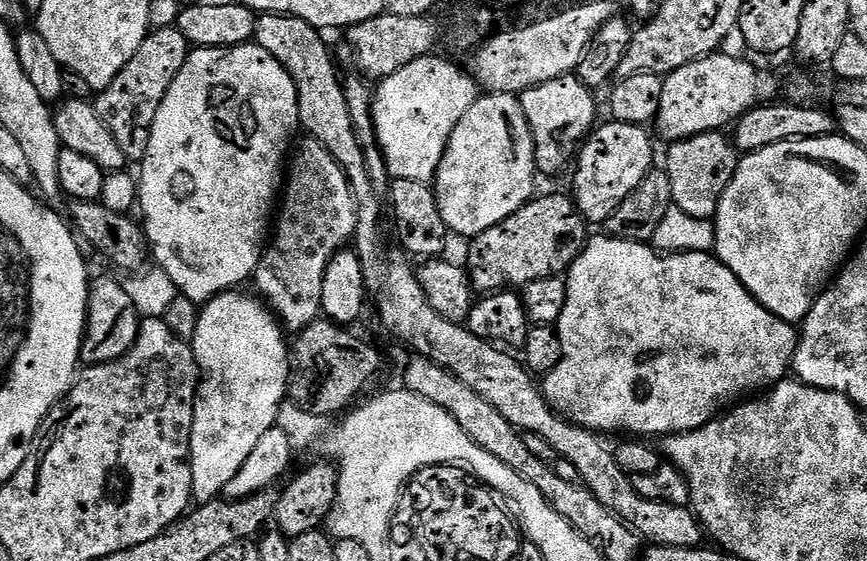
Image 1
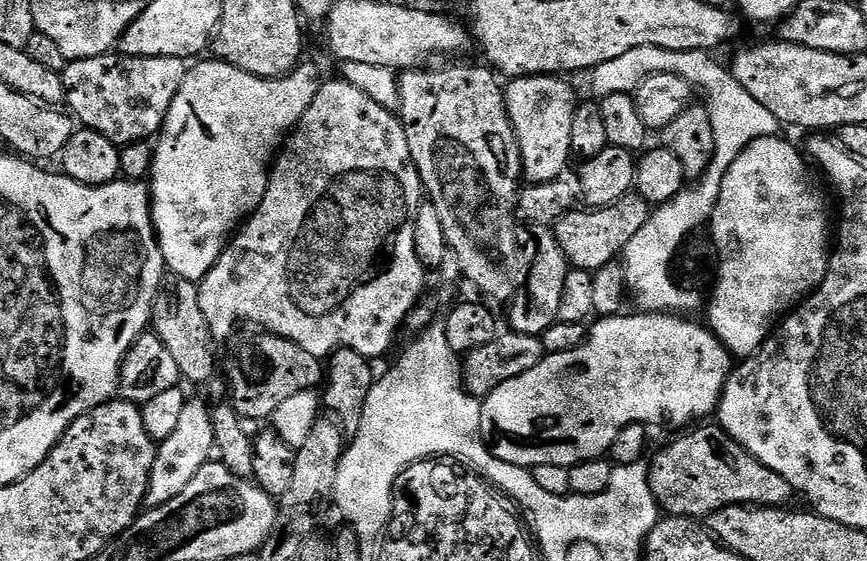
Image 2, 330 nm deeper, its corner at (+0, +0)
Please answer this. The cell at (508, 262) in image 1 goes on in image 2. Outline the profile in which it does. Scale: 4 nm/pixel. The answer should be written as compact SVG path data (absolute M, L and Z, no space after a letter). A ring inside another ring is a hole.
M629 194L608 208L580 211L573 210L566 213L554 225L554 235L572 268L581 268L594 273L615 261L623 253L630 238L634 238L634 234L638 234L638 230L642 230L642 226L646 226L650 206L639 194Z

